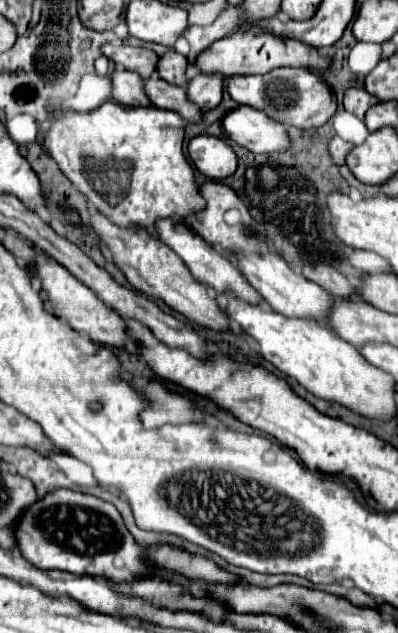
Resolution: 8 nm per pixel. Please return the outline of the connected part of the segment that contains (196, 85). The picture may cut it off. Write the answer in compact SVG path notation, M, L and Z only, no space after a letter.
M196 74L188 84L188 98L194 102L204 114L216 108L222 100L222 76Z

